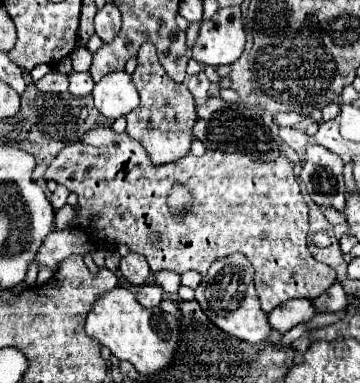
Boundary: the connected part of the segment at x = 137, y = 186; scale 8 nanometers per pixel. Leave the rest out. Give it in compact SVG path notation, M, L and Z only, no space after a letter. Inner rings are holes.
M93 127L83 135L79 143L65 147L53 159L45 173L45 179L53 179L69 191L77 193L79 211L73 223L77 223L79 229L95 231L89 235L103 245L127 245L131 253L141 253L149 261L151 271L169 269L183 275L185 271L193 269L203 277L213 261L229 257L233 253L243 253L255 269L253 281L263 313L269 313L277 305L297 297L313 301L335 283L335 271L309 255L307 203L293 175L293 161L289 161L287 157L277 157L275 161L263 163L241 153L205 151L205 155L201 157L185 155L179 161L155 165L143 145L131 139L127 133L115 133L111 127ZM173 183L193 187L193 191L201 195L201 219L183 221L169 209L167 195ZM149 233L157 235L159 241L153 243L149 239Z

